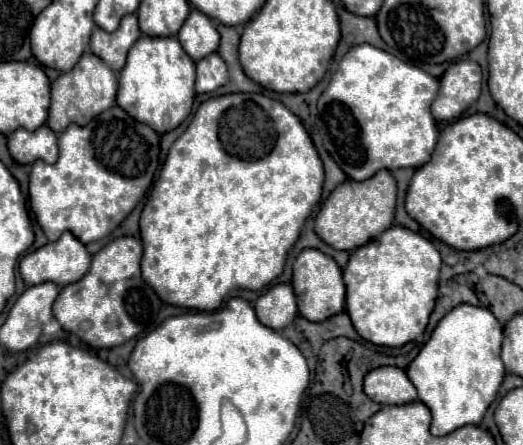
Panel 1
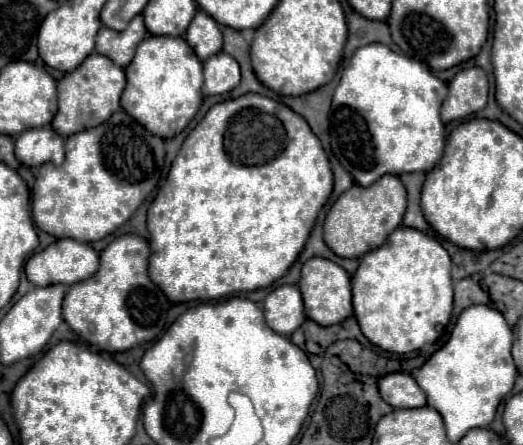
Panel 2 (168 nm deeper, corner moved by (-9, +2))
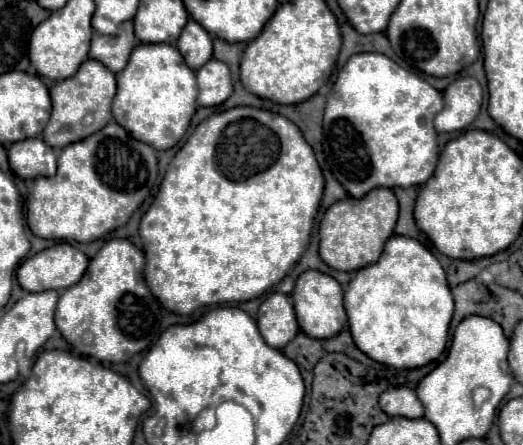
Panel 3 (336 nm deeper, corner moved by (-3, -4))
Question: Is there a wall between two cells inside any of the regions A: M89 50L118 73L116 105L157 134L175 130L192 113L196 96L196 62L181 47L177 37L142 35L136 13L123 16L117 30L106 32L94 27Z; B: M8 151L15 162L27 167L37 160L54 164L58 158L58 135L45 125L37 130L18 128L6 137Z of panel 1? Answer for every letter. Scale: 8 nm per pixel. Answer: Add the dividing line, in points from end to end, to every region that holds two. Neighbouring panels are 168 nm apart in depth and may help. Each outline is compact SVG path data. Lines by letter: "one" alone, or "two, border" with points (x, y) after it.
A: two, border (141, 34), (130, 46), (119, 73)
B: one

